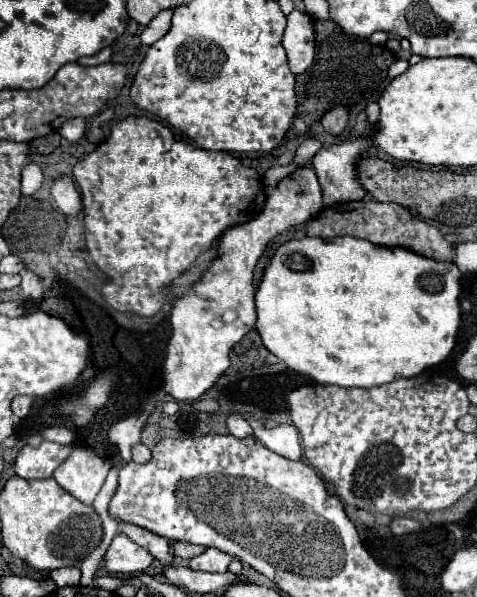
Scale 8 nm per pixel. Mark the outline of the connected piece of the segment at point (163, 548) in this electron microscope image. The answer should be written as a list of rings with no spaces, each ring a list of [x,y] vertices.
[[[121,522],[119,532],[125,532],[129,538],[133,538],[133,542],[137,542],[139,546],[145,546],[145,550],[149,550],[161,566],[165,566],[173,560],[173,554],[169,550],[169,542],[163,536],[143,530],[141,526],[135,526],[129,522]]]

